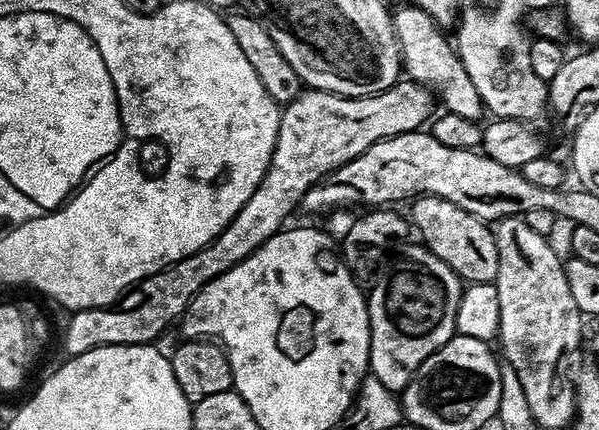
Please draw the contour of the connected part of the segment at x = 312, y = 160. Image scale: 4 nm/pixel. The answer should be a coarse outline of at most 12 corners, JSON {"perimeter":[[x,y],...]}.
{"perimeter":[[427,86],[284,103],[271,164],[214,242],[111,306],[68,315],[66,355],[143,346],[371,144],[434,117]]}

